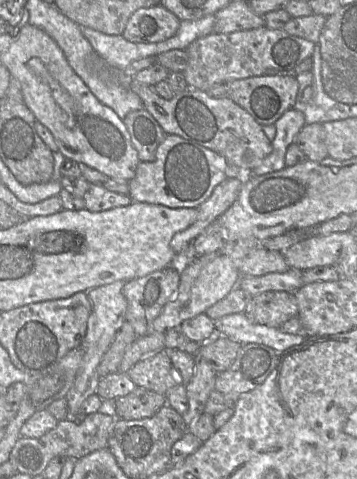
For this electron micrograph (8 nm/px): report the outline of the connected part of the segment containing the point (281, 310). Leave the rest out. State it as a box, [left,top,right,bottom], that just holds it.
[243,291,298,328]

